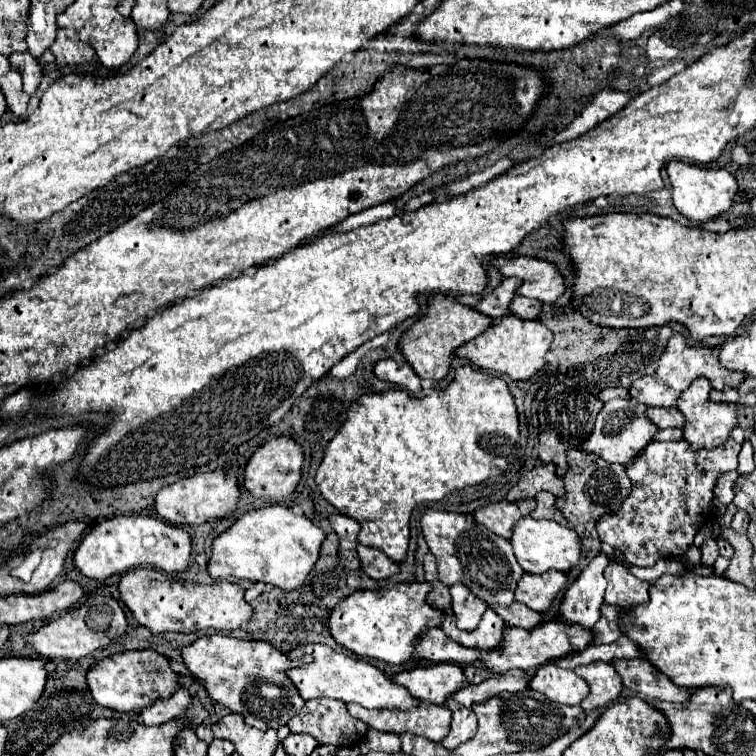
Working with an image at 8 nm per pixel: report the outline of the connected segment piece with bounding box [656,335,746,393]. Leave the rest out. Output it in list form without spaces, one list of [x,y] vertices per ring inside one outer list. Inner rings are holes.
[[[674,335],[674,337],[668,341],[668,347],[666,347],[666,351],[664,351],[662,357],[660,357],[656,375],[658,375],[660,381],[664,381],[668,387],[672,387],[672,389],[678,391],[678,393],[682,393],[684,389],[688,389],[688,385],[690,385],[694,379],[698,379],[698,377],[708,377],[708,379],[712,381],[712,387],[714,387],[714,389],[724,389],[726,385],[736,387],[736,385],[740,385],[740,383],[746,379],[744,373],[730,371],[730,369],[726,369],[724,365],[720,365],[720,359],[718,359],[718,355],[714,353],[714,349],[708,349],[708,347],[704,347],[704,345],[694,347],[694,345],[690,345],[690,343],[686,341],[684,335]]]

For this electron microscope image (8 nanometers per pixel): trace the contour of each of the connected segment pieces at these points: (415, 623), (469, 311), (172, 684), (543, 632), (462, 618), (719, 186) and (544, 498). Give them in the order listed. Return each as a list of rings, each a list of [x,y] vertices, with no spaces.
[[[414,581],[400,583],[390,589],[360,591],[348,597],[348,601],[336,605],[330,617],[330,633],[342,647],[360,657],[380,659],[392,665],[410,663],[418,635],[422,635],[426,629],[440,627],[444,621],[444,613],[430,607],[426,601],[430,589],[432,585],[428,585],[426,581]]]
[[[436,293],[430,303],[428,303],[428,311],[422,319],[418,319],[400,339],[400,349],[404,353],[404,357],[408,359],[408,363],[416,369],[416,373],[422,379],[430,379],[430,381],[442,381],[452,365],[454,353],[460,345],[472,341],[474,337],[478,337],[480,333],[484,333],[494,321],[482,313],[478,313],[472,307],[466,307],[462,303],[458,303],[452,295],[442,295]]]
[[[154,649],[124,651],[92,665],[88,671],[88,687],[102,707],[122,713],[140,713],[156,699],[168,699],[178,689],[178,675],[172,671],[170,659]]]
[[[548,621],[534,629],[520,629],[520,627],[506,627],[504,631],[504,643],[500,649],[492,649],[484,653],[482,661],[484,665],[494,673],[506,673],[510,669],[522,669],[522,671],[536,671],[544,663],[552,663],[556,659],[566,657],[568,653],[576,653],[592,645],[594,633],[590,629],[584,629],[580,625],[568,625],[564,621]]]
[[[460,583],[452,585],[450,593],[452,593],[452,611],[456,615],[458,629],[466,633],[474,631],[488,607],[484,605],[484,601],[480,601],[470,589],[466,589]]]
[[[672,161],[668,163],[666,171],[672,183],[672,199],[676,209],[684,217],[692,219],[694,223],[706,223],[718,217],[720,213],[730,211],[732,205],[736,203],[738,183],[736,183],[736,177],[730,175],[726,169],[706,169],[706,167],[698,167],[682,161]]]
[[[540,493],[540,497],[536,497],[538,505],[532,511],[534,519],[556,519],[562,521],[562,513],[556,509],[556,497],[552,493]]]

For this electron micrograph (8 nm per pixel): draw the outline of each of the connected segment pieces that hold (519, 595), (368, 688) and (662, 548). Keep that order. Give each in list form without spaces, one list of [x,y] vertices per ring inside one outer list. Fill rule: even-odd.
[[[546,571],[542,575],[524,575],[516,589],[516,601],[524,603],[532,611],[544,613],[552,607],[558,593],[568,585],[568,577],[560,571]]]
[[[319,643],[304,644],[302,649],[305,651],[304,656],[312,656],[313,662],[310,665],[290,669],[288,677],[292,679],[292,683],[296,685],[296,689],[306,701],[316,699],[316,697],[332,697],[332,699],[340,699],[346,703],[362,705],[366,709],[404,709],[404,711],[420,705],[420,699],[412,697],[408,689],[394,683],[378,667],[374,667],[372,663],[364,659],[336,653],[334,649]]]
[[[734,439],[716,449],[692,451],[684,441],[648,445],[632,465],[626,465],[632,477],[632,493],[622,509],[598,521],[596,529],[604,543],[624,553],[624,559],[638,567],[652,567],[662,557],[680,557],[694,541],[696,531],[712,521],[714,483],[720,473],[736,469],[740,445]]]

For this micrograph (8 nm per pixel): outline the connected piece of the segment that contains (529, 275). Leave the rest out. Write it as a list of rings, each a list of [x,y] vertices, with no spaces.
[[[500,257],[494,265],[504,277],[520,277],[524,281],[520,293],[542,303],[554,303],[566,291],[564,275],[550,261],[538,257]]]

